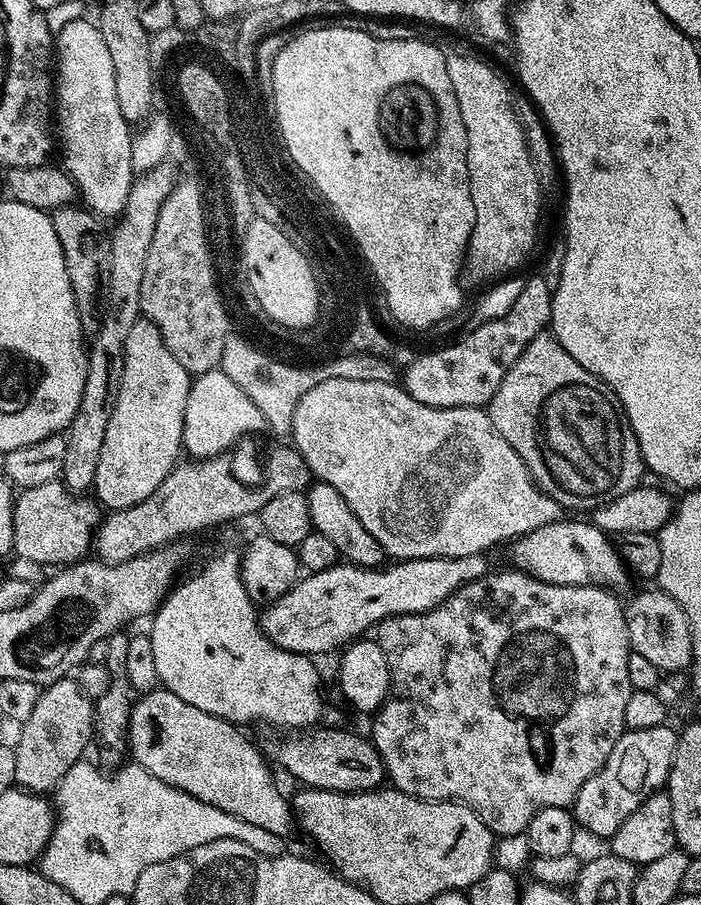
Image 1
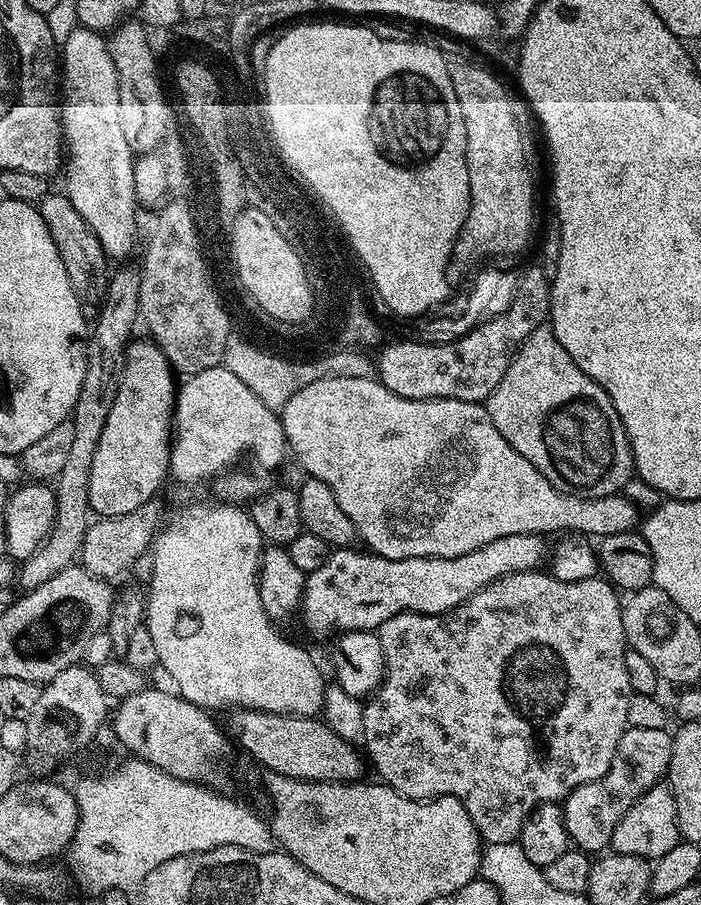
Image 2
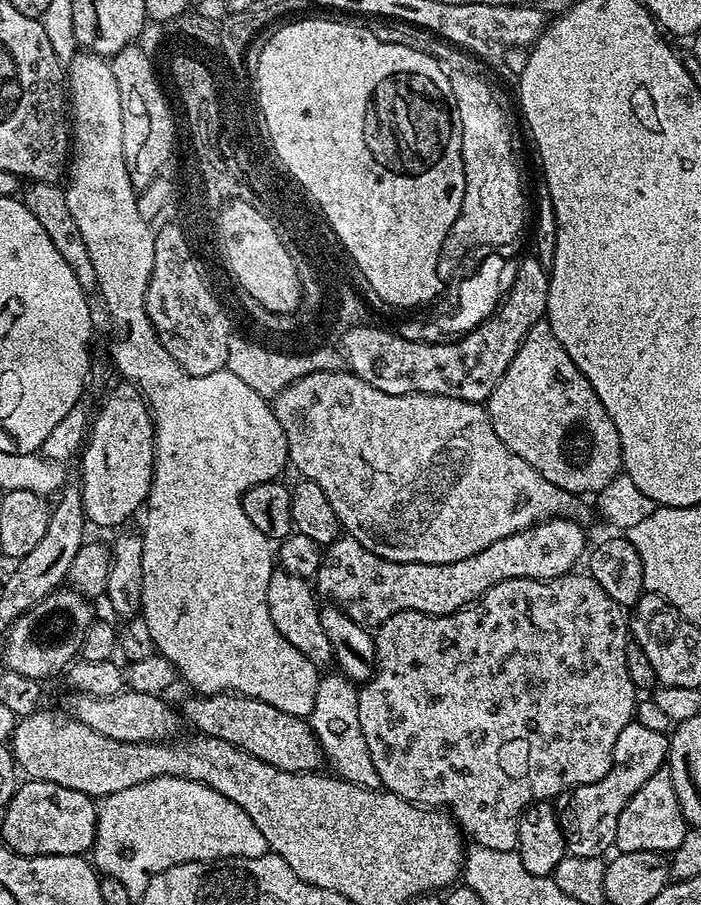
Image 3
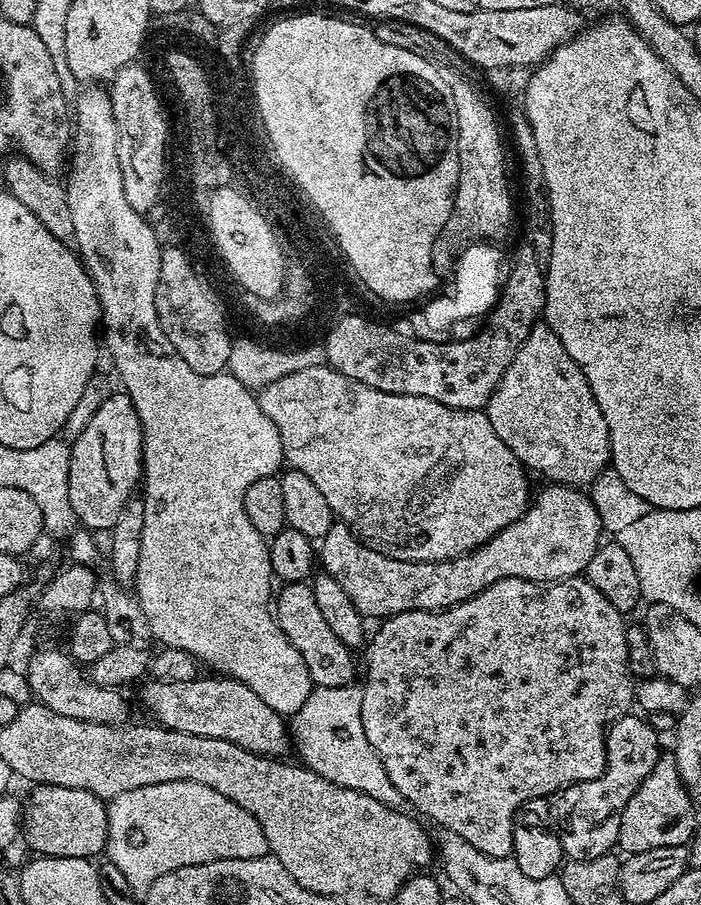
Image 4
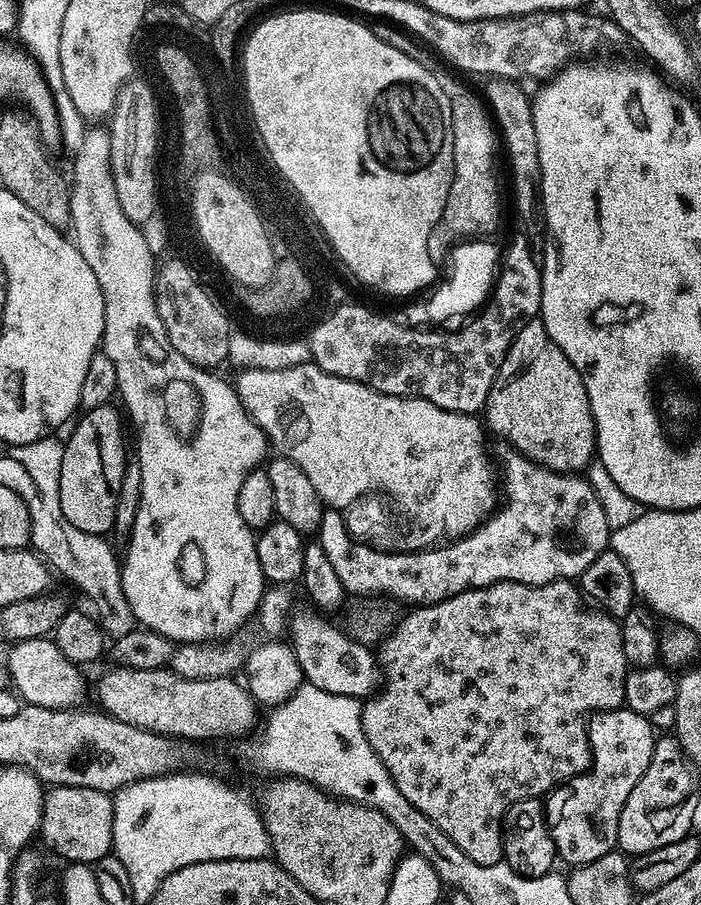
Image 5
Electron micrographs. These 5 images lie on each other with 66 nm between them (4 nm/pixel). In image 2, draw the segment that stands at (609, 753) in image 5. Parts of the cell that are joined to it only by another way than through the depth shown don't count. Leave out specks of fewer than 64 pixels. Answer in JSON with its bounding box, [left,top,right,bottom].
[562,728,673,854]

